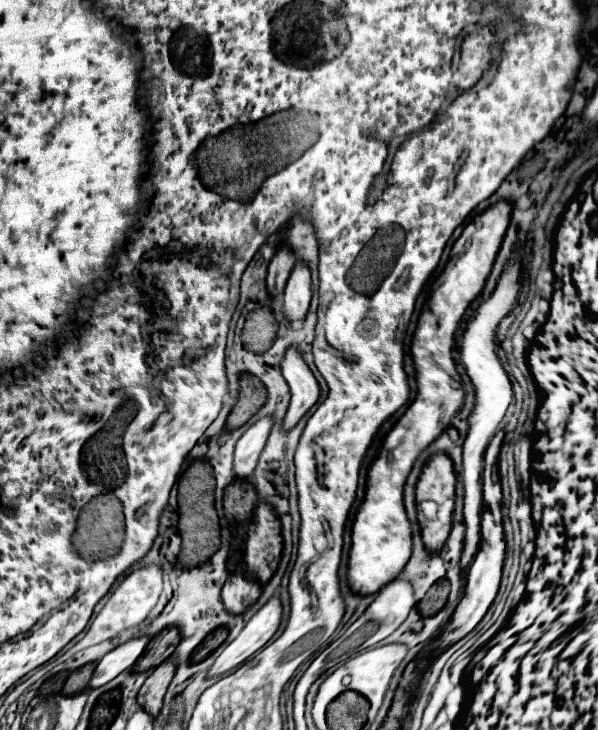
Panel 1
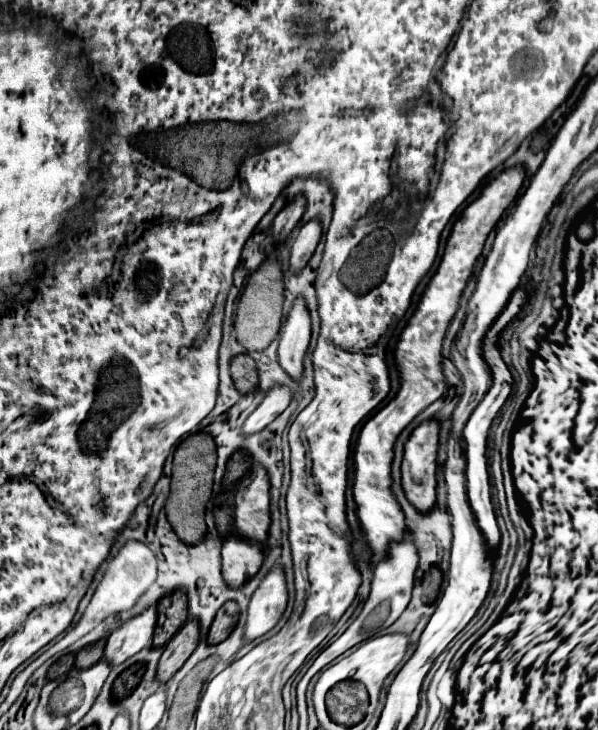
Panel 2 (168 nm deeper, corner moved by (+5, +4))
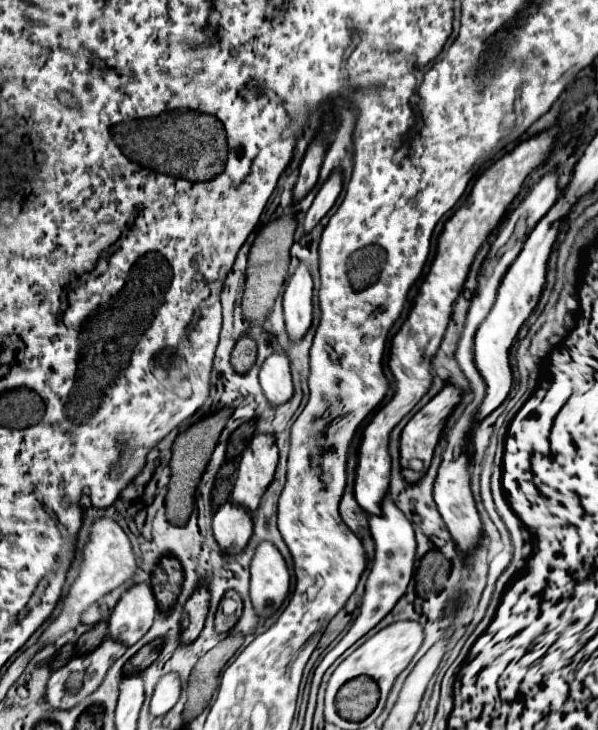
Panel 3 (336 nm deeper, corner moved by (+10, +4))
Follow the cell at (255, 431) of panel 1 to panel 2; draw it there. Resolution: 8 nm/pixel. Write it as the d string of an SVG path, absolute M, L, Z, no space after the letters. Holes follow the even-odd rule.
M273 386L269 394L263 398L263 402L257 406L257 410L245 420L243 432L249 436L255 434L257 430L263 430L265 424L273 422L289 406L291 398L293 392L287 386Z

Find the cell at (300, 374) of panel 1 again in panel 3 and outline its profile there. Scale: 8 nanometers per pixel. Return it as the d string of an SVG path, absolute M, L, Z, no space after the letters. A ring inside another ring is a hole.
M300 264L284 290L284 322L290 340L300 340L312 324L312 276L306 264Z

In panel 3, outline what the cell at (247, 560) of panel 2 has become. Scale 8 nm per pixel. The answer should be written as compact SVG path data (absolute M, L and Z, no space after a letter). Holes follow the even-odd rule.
M226 502L214 516L214 538L222 552L228 556L240 554L252 536L252 514L244 512L244 508L236 508L236 504Z

